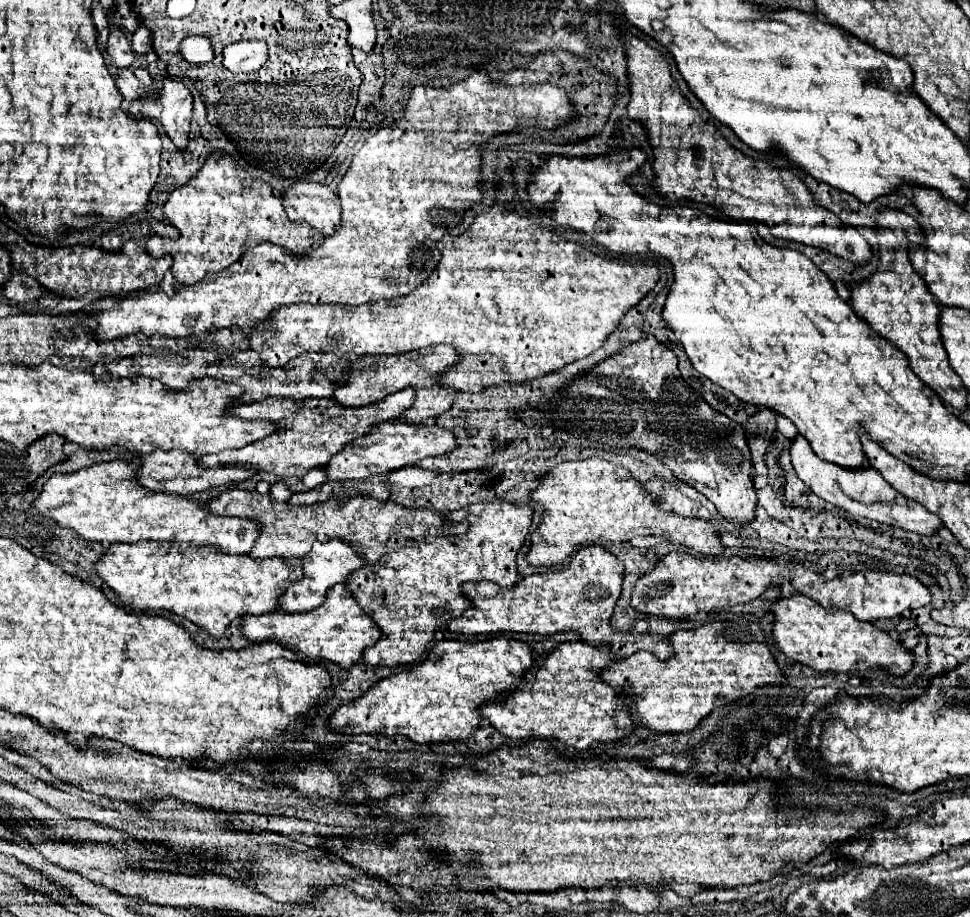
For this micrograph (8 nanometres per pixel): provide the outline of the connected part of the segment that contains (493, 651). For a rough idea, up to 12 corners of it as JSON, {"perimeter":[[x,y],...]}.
{"perimeter":[[439,640],[341,704],[339,734],[463,740],[531,648]]}

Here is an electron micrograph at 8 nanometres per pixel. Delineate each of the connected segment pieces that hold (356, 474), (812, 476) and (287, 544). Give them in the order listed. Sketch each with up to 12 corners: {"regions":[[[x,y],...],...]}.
{"regions":[[[389,420],[341,448],[329,480],[361,480],[457,446],[437,424]],[[791,440],[797,476],[823,500],[917,534],[943,524],[873,468],[841,468]],[[229,490],[214,515],[253,518],[253,558],[303,558],[339,538],[365,562],[391,534],[429,536],[445,520],[371,496],[311,506]]]}

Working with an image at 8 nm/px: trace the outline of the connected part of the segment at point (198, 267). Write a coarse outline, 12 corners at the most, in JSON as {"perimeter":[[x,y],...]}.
{"perimeter":[[213,152],[165,202],[171,274],[195,284],[263,240],[313,246],[281,194]]}

